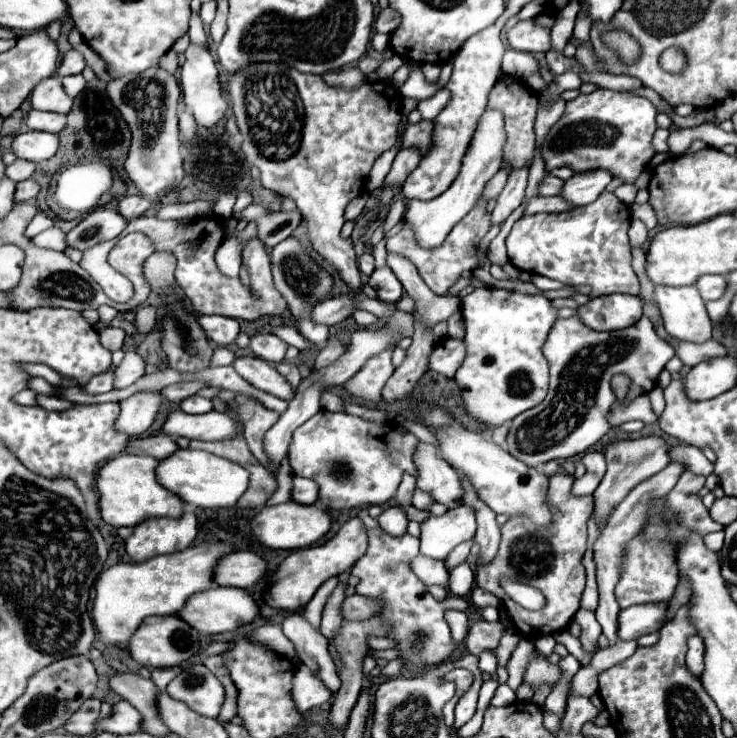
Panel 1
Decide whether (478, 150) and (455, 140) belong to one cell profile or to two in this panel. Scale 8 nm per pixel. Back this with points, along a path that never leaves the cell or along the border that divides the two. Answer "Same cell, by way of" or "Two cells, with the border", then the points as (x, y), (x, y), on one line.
Two cells, with the border (453, 183), (455, 177), (459, 174), (463, 155), (467, 152), (467, 147), (475, 132), (477, 121), (486, 111)

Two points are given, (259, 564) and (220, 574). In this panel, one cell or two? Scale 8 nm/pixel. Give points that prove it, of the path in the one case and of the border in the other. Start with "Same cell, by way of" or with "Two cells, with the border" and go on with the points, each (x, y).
Same cell, by way of (240, 570)

